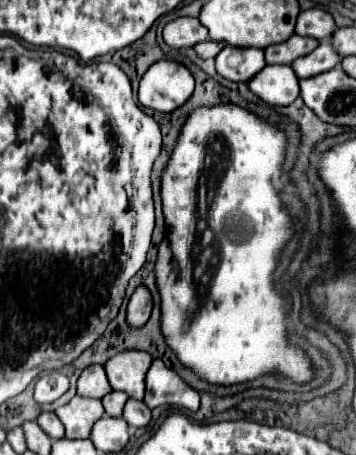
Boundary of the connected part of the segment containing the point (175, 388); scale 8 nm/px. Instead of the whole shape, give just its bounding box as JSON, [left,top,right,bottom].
[144,358,200,412]

